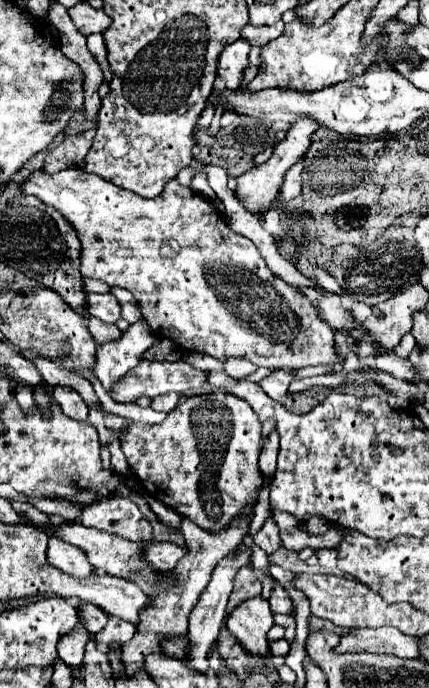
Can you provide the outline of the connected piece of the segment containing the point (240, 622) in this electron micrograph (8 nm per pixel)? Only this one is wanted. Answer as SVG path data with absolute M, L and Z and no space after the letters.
M262 596L244 600L228 614L226 626L246 652L252 652L252 656L266 656L266 660L262 660L264 668L274 670L274 656L270 656L270 646L266 642L266 632L274 626L268 600Z

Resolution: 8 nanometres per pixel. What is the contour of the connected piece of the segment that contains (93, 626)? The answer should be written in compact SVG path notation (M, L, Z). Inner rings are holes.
M80 604L78 606L78 616L80 616L80 622L86 626L86 630L92 636L96 632L100 632L108 622L108 614L102 612L102 608L94 608L94 604Z

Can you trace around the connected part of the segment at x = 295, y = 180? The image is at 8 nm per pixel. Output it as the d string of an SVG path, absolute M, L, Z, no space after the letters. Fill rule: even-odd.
M300 158L284 176L284 182L282 182L282 188L280 188L280 196L278 196L278 202L280 204L286 204L290 202L292 198L296 198L300 194L300 188L302 188L302 174L306 170L306 158Z

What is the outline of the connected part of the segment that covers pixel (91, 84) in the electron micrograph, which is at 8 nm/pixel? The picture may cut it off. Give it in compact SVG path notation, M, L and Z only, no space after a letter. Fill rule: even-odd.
M54 2L54 6L50 8L48 14L48 22L50 22L50 32L56 38L60 50L74 60L76 64L80 64L86 80L84 80L84 90L86 90L86 98L84 98L84 112L88 118L94 118L100 110L100 96L98 96L98 86L104 82L102 70L96 64L94 56L88 52L86 48L86 38L78 32L78 28L74 28L74 22L70 20L66 8L58 2Z

